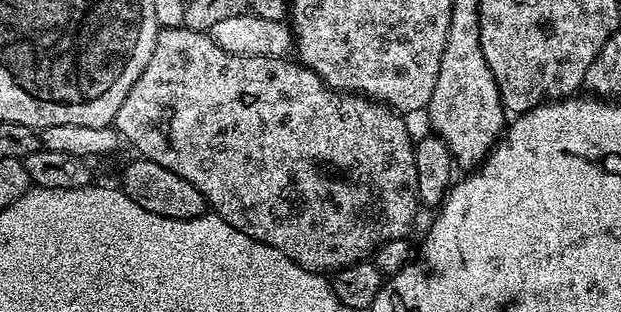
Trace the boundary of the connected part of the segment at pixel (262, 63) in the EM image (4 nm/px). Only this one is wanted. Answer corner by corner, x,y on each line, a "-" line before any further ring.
186,26
160,29
153,56
141,72
141,76
129,88
125,104
117,112
114,127
119,131
124,143
132,142
142,157
170,168
177,176
185,176
201,196
205,196
208,207
219,214
233,228
261,240
289,256
298,266
316,272
336,272
344,266
362,262
374,255
375,249
389,240
404,237
407,229
415,222
415,213
421,210
417,192
417,164
415,163
415,142
403,123
404,115
384,106
364,95
354,92
333,90
307,66
286,57
266,58
265,56
234,55
227,52
211,38
210,33
202,30
188,30

